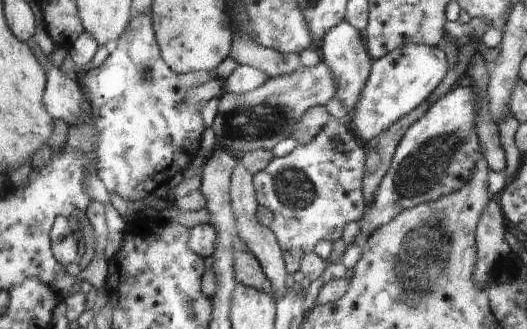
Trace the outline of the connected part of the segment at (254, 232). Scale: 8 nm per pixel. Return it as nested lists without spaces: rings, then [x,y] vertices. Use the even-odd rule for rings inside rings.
[[[240,165],[236,170],[236,178],[232,180],[232,206],[234,206],[234,212],[240,214],[238,222],[238,232],[240,232],[241,240],[246,244],[247,249],[250,253],[256,257],[256,260],[262,266],[268,282],[272,284],[272,292],[276,300],[284,298],[288,292],[286,289],[286,260],[283,258],[283,249],[279,245],[279,241],[276,235],[269,229],[269,227],[264,226],[263,222],[259,219],[259,206],[261,205],[256,198],[256,187],[255,187],[255,176],[252,174],[251,170],[246,170],[244,166]]]

